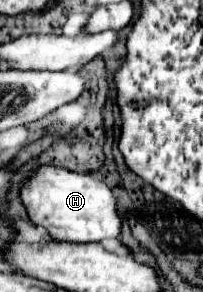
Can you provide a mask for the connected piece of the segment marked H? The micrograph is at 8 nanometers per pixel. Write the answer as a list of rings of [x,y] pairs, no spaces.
[[[39,167],[21,191],[21,199],[31,221],[45,227],[55,241],[89,243],[121,235],[117,197],[101,179],[89,173],[75,173],[61,167]]]

